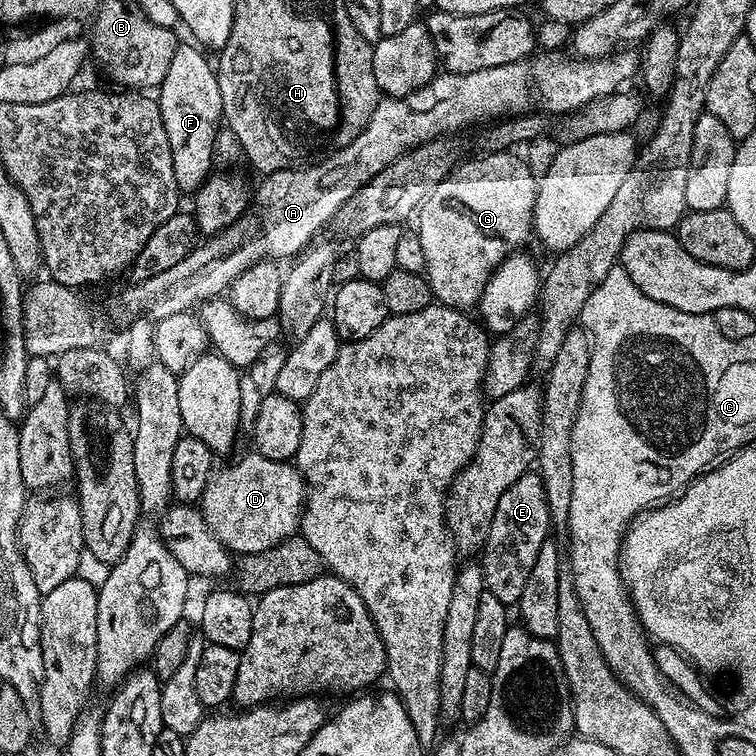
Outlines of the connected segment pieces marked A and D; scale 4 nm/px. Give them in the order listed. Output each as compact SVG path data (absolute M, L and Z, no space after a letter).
M628 50L599 56L596 60L577 58L572 54L559 56L552 52L549 56L536 54L526 60L486 70L441 71L430 83L414 90L409 96L381 99L374 114L370 114L370 122L366 122L366 130L362 130L350 146L335 149L319 162L304 167L267 173L261 179L263 181L257 192L254 192L254 208L256 204L259 220L250 224L239 220L207 237L168 270L130 285L121 294L119 306L129 316L147 314L160 319L191 311L205 300L217 299L237 277L258 261L271 259L280 262L282 258L291 259L304 252L317 237L316 232L341 213L362 185L419 144L451 133L451 128L460 128L479 116L492 116L498 112L512 114L527 109L531 100L537 104L537 109L545 113L568 114L600 96L611 95L623 85L620 84L623 80L635 77L640 67L639 55L635 51L624 51Z
M249 450L233 468L217 467L204 487L198 501L200 513L208 528L228 551L240 556L253 556L256 552L277 548L284 540L297 535L300 514L306 507L306 485L295 463L266 458L261 452Z

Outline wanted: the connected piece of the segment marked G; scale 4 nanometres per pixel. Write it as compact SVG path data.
M511 151L477 155L477 160L465 159L447 180L438 182L425 198L418 213L418 231L422 250L426 254L424 272L432 295L449 308L468 310L479 301L486 282L492 277L498 265L513 250L520 250L524 243L533 239L532 219L536 201L538 178L528 169L528 163Z

